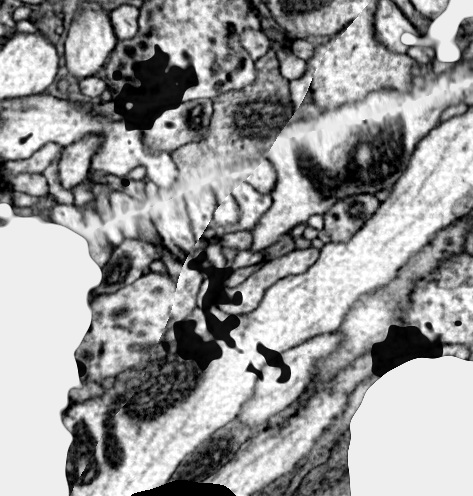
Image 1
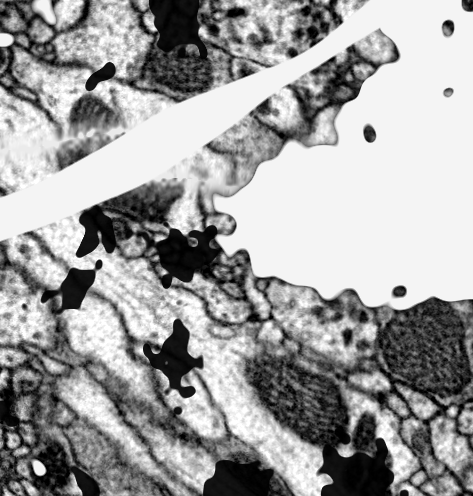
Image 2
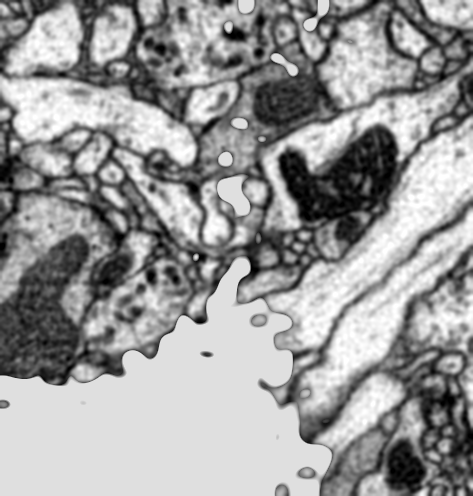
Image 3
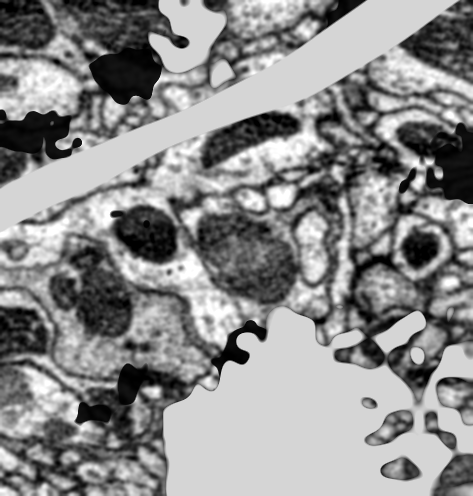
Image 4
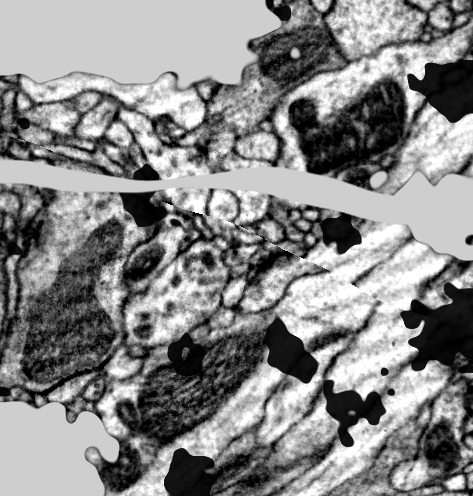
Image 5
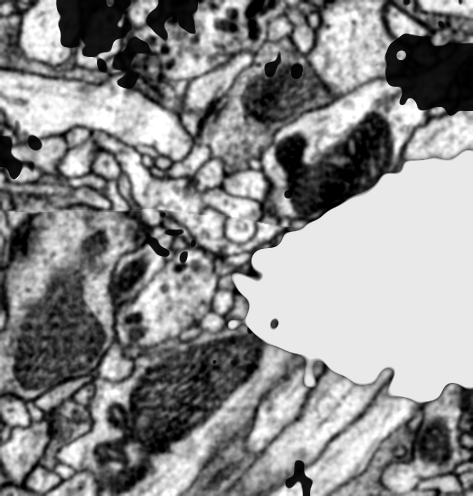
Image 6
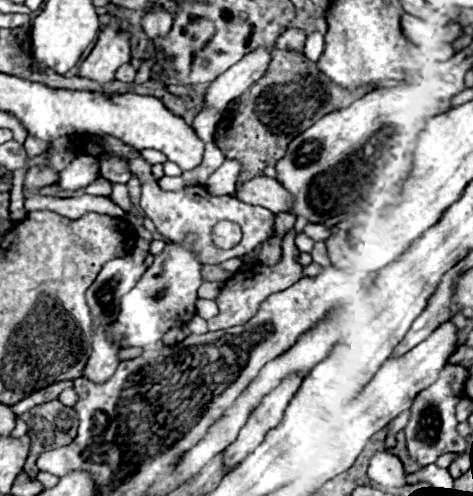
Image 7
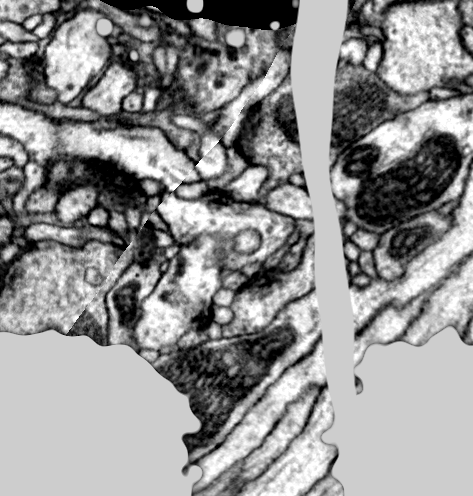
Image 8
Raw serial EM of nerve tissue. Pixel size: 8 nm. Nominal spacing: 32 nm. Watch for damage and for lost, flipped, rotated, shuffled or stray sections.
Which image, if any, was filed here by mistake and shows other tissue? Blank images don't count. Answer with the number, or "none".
4

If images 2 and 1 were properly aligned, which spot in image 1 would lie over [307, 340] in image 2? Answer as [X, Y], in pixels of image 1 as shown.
[142, 351]

